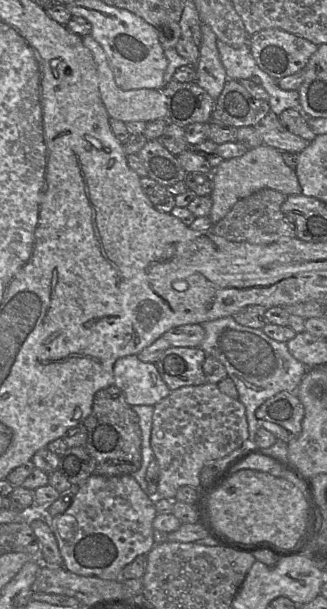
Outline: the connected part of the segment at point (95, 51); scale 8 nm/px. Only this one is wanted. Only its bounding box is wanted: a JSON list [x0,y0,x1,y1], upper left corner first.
[82,34,168,123]

